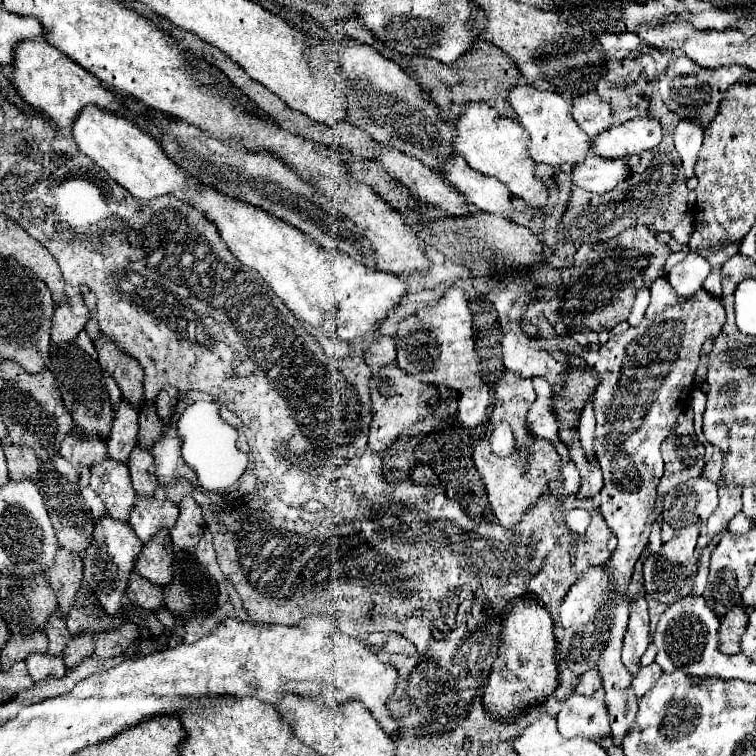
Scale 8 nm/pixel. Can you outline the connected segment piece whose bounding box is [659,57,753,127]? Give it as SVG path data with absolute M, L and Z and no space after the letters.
M677 57L673 63L669 63L669 67L659 75L659 93L663 103L683 121L693 121L699 123L703 127L707 127L713 117L715 111L719 111L721 101L725 99L725 93L737 85L737 83L745 83L741 77L749 77L753 71L747 67L717 67L717 69L705 69L699 67L695 61L691 61L689 57Z

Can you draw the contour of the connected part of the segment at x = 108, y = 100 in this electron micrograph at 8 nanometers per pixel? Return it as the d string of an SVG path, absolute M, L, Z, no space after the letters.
M43 39L19 41L13 47L11 83L15 85L15 89L19 91L19 95L23 97L23 101L27 101L31 107L41 109L43 113L47 113L61 129L71 127L75 115L81 111L83 105L95 103L99 107L113 109L113 111L117 111L117 113L133 119L139 127L143 127L151 135L159 133L149 119L133 117L129 111L125 111L125 107L111 95L111 91L97 77L93 77L89 71L85 71L81 65L77 65L73 59L69 59L65 53L61 53L55 47L51 47Z

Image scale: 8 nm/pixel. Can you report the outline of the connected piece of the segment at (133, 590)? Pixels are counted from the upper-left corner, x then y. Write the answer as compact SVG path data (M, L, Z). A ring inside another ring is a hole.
M137 571L129 575L129 603L131 605L141 605L143 609L155 611L157 607L163 605L163 595L161 595L161 587L153 585L151 581L145 581L145 577L141 577Z

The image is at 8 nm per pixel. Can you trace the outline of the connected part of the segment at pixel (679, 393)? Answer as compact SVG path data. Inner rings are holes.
M659 277L651 285L651 303L647 307L647 313L643 321L637 327L629 327L627 331L611 337L601 349L599 349L599 361L595 365L595 371L599 375L599 385L593 395L595 405L595 417L597 417L597 429L595 429L595 459L601 465L603 471L603 489L599 493L599 513L607 521L611 533L617 537L617 549L609 557L607 563L603 563L603 569L609 573L609 591L613 593L613 601L609 603L609 619L611 619L611 639L603 647L599 659L597 659L597 671L603 679L605 687L605 703L611 719L611 735L617 745L621 745L625 733L633 727L633 719L637 713L637 697L631 689L631 673L621 663L621 647L623 647L623 635L627 629L627 617L629 617L629 601L627 601L627 587L631 583L635 561L641 557L641 551L645 549L649 541L649 531L653 523L653 507L657 497L657 485L663 477L663 459L659 445L663 439L673 431L677 417L687 409L689 395L693 389L693 375L701 359L701 347L707 339L715 339L721 333L721 327L725 323L725 309L721 305L721 299L711 295L705 289L699 289L693 297L683 299L675 293L675 289L669 285L667 277Z

